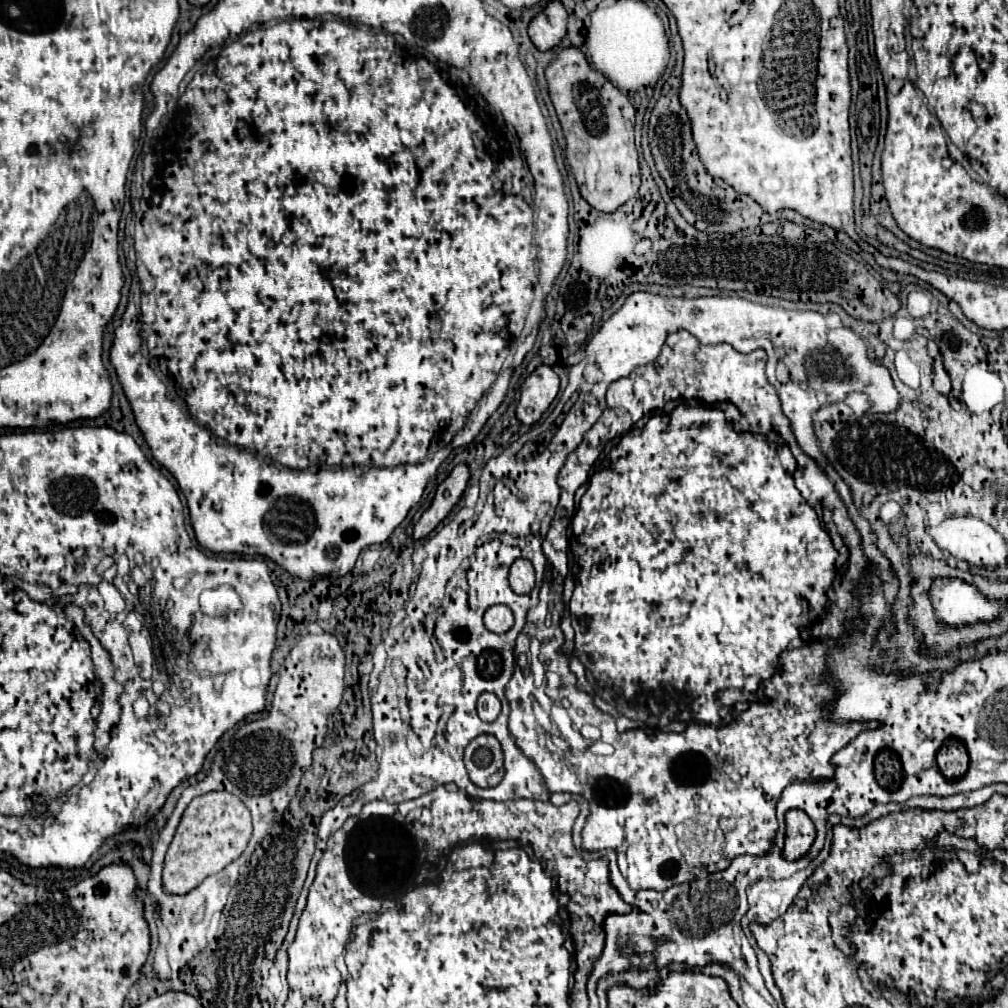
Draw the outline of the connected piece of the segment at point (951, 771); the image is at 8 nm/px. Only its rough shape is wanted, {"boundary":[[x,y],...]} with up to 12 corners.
{"boundary":[[949,738],[937,752],[945,778],[961,778],[969,754],[959,738]]}

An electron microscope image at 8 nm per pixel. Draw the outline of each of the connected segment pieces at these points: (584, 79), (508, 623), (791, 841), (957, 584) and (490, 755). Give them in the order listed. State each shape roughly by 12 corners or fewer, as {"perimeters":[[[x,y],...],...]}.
{"perimeters":[[[577,46],[545,68],[581,196],[637,196],[635,108]],[[507,606],[487,608],[483,616],[487,630],[495,634],[513,626]],[[795,808],[785,814],[785,860],[807,854],[815,840],[811,818]],[[935,580],[931,602],[953,626],[995,620],[1003,604],[963,580]],[[481,734],[465,748],[475,786],[497,786],[505,774],[495,736]]]}

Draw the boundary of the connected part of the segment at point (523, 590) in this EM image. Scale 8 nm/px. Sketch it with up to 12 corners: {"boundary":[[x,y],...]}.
{"boundary":[[515,560],[509,584],[515,594],[529,594],[535,572],[529,560]]}

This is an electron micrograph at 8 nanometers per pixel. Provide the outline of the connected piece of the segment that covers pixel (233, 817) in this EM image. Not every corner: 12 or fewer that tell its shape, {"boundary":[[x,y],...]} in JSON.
{"boundary":[[229,792],[197,796],[165,856],[187,894],[241,856],[251,814]]}

